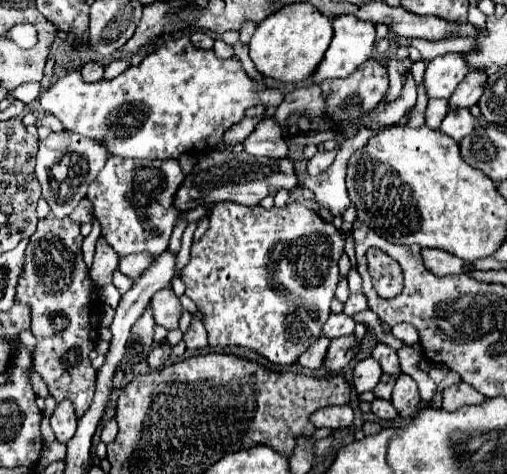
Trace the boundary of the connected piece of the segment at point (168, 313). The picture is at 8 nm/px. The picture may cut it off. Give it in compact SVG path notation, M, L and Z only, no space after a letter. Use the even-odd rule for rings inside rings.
M170 287L154 293L154 297L150 301L150 307L152 307L154 319L156 319L158 325L162 325L164 329L178 329L182 305L180 305L178 297L174 295L174 291Z

